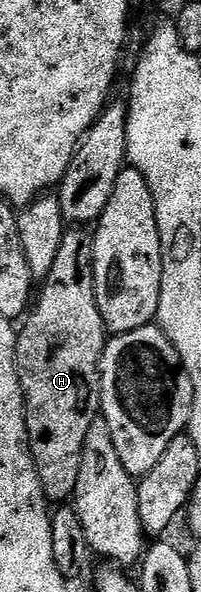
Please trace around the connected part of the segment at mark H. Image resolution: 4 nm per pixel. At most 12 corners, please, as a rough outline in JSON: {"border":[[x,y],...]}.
{"border":[[67,229],[18,330],[30,455],[73,499],[108,331]]}

